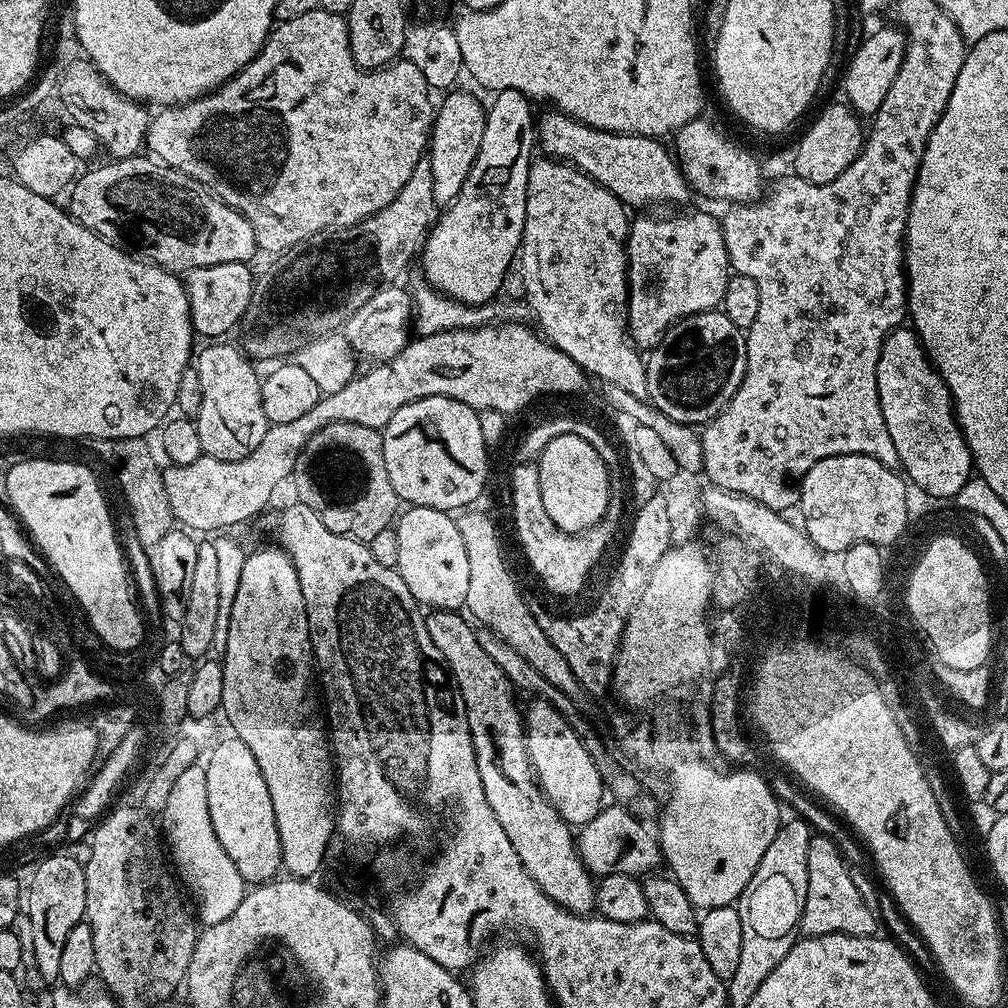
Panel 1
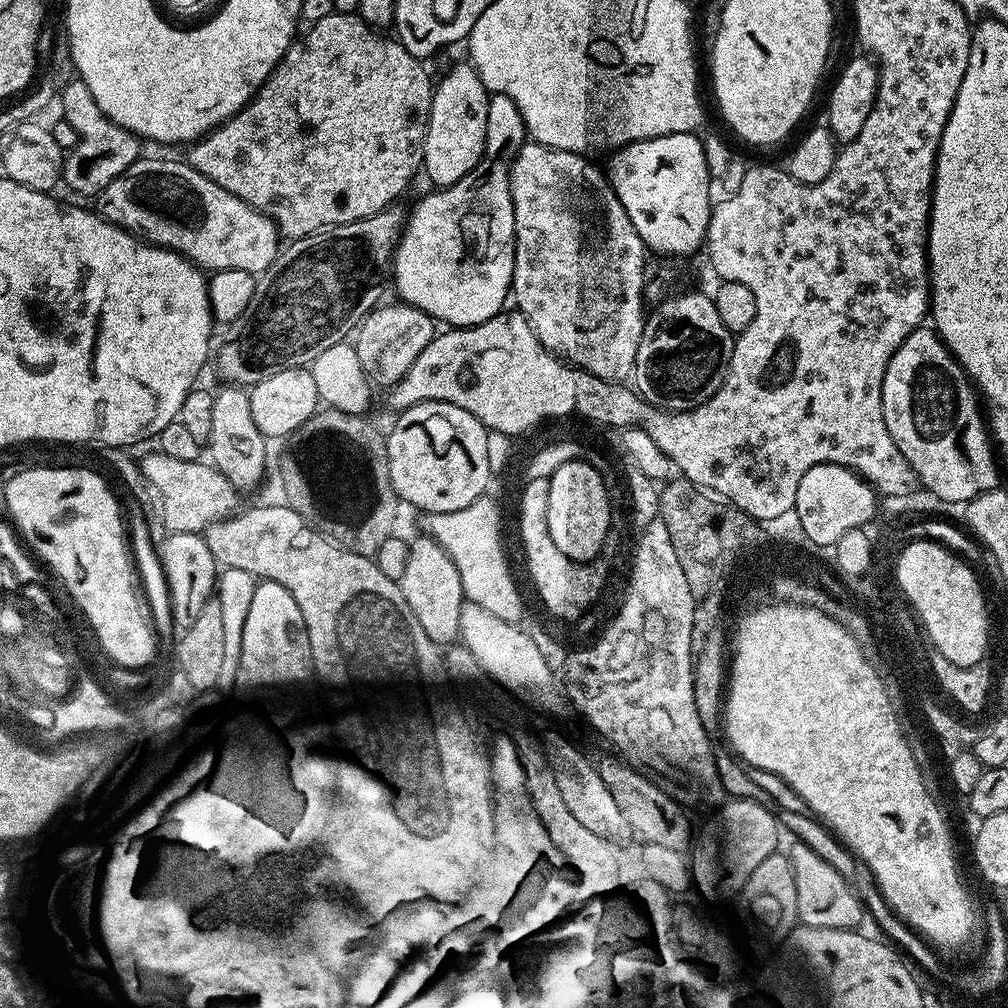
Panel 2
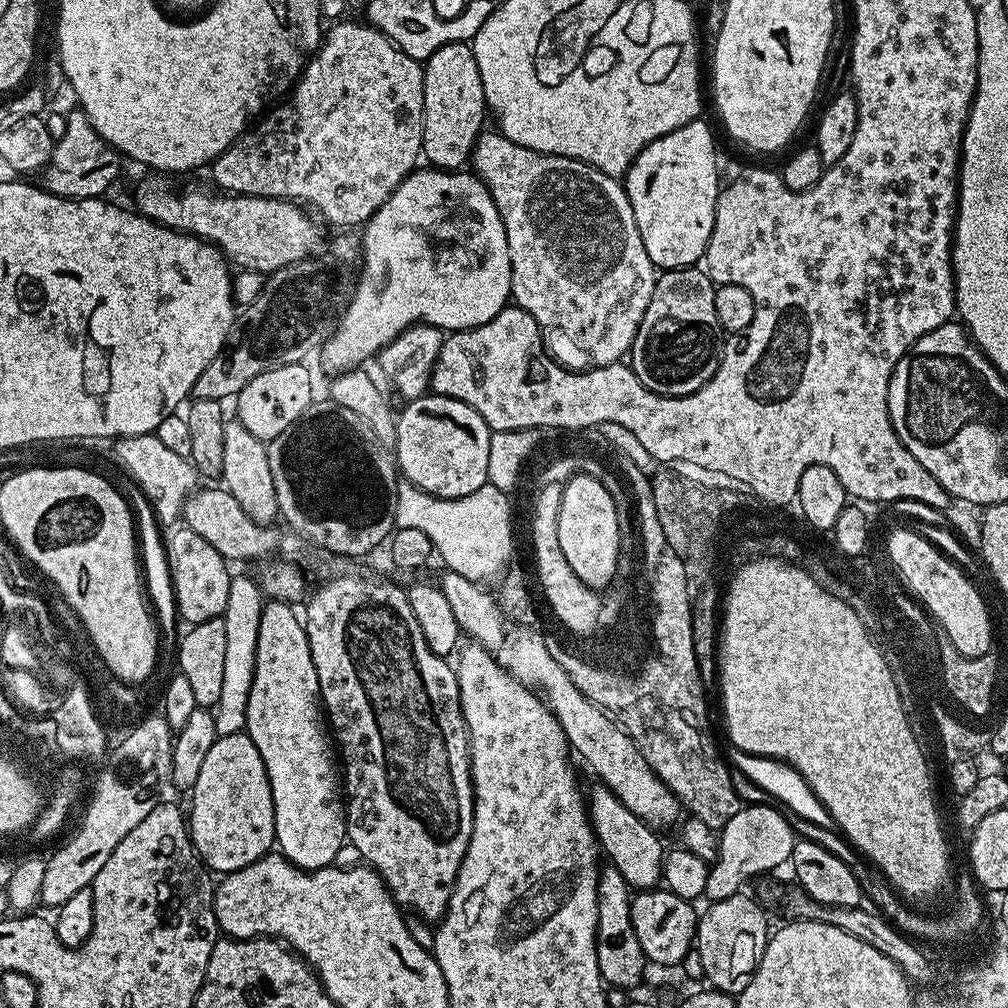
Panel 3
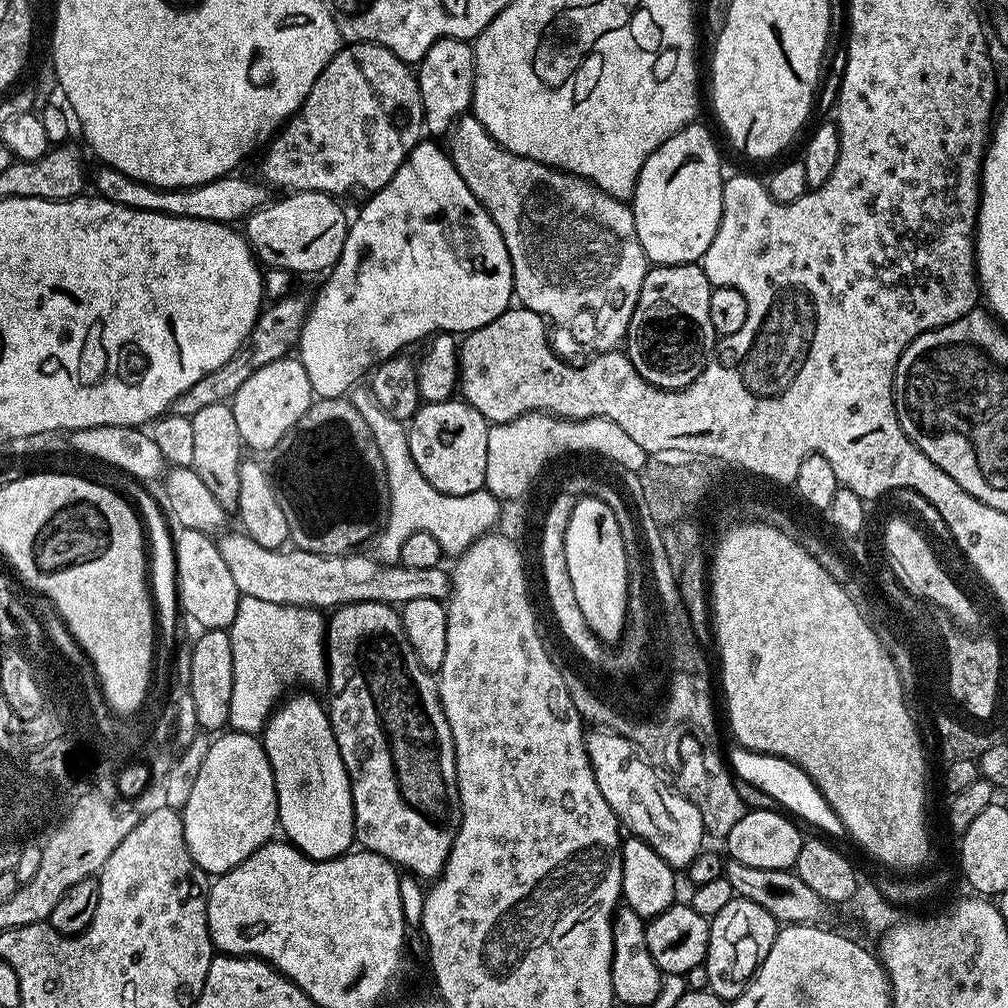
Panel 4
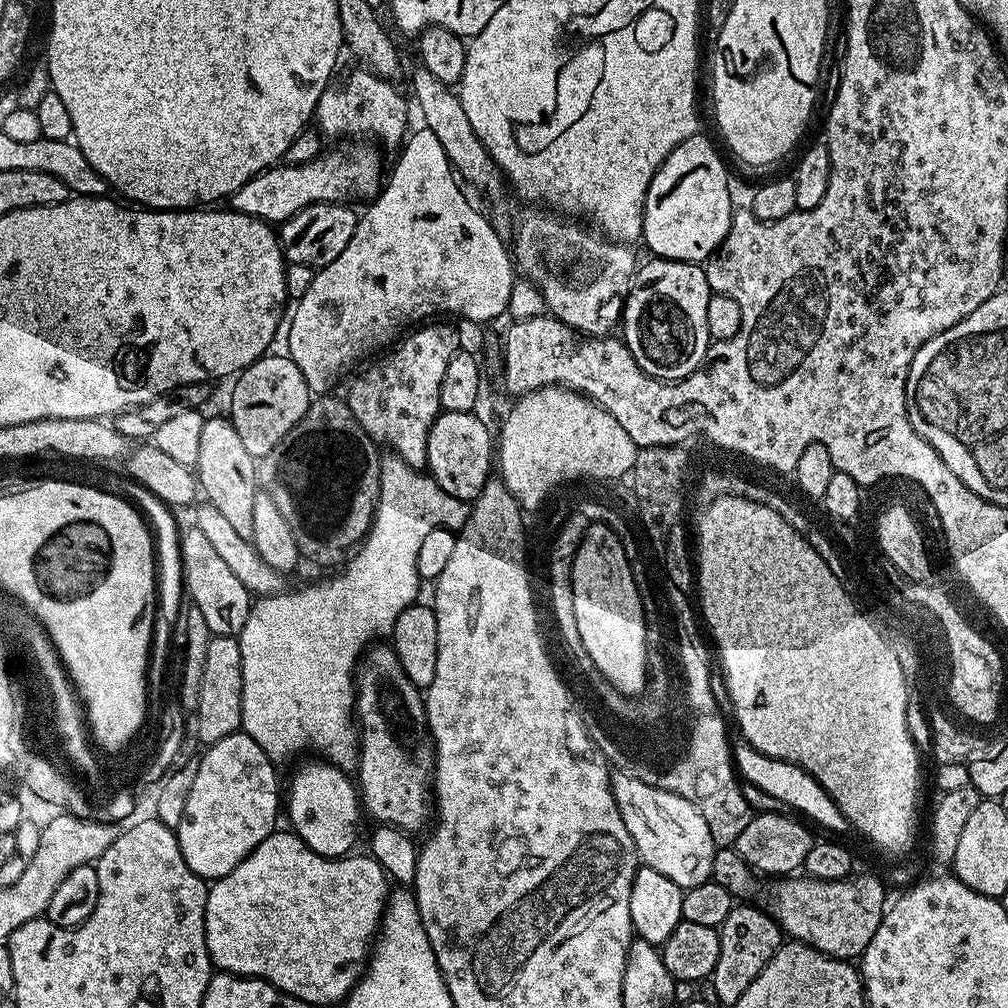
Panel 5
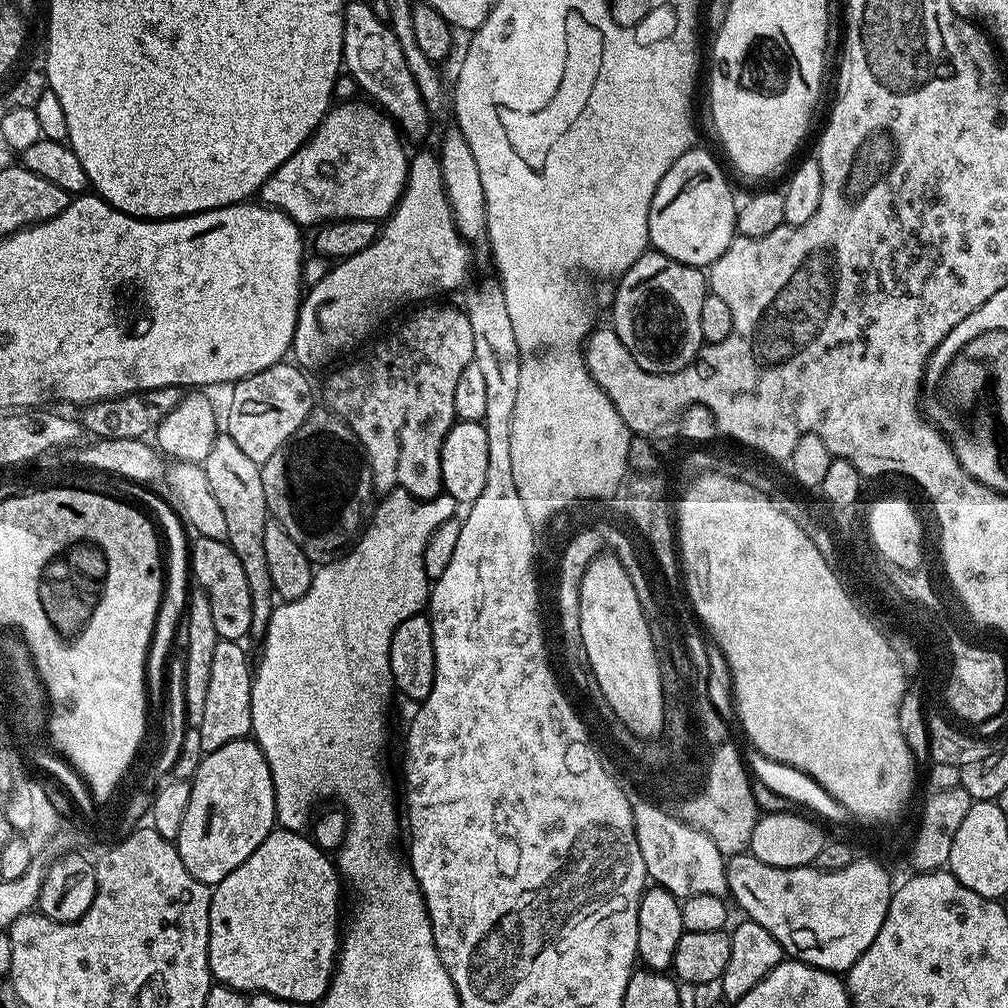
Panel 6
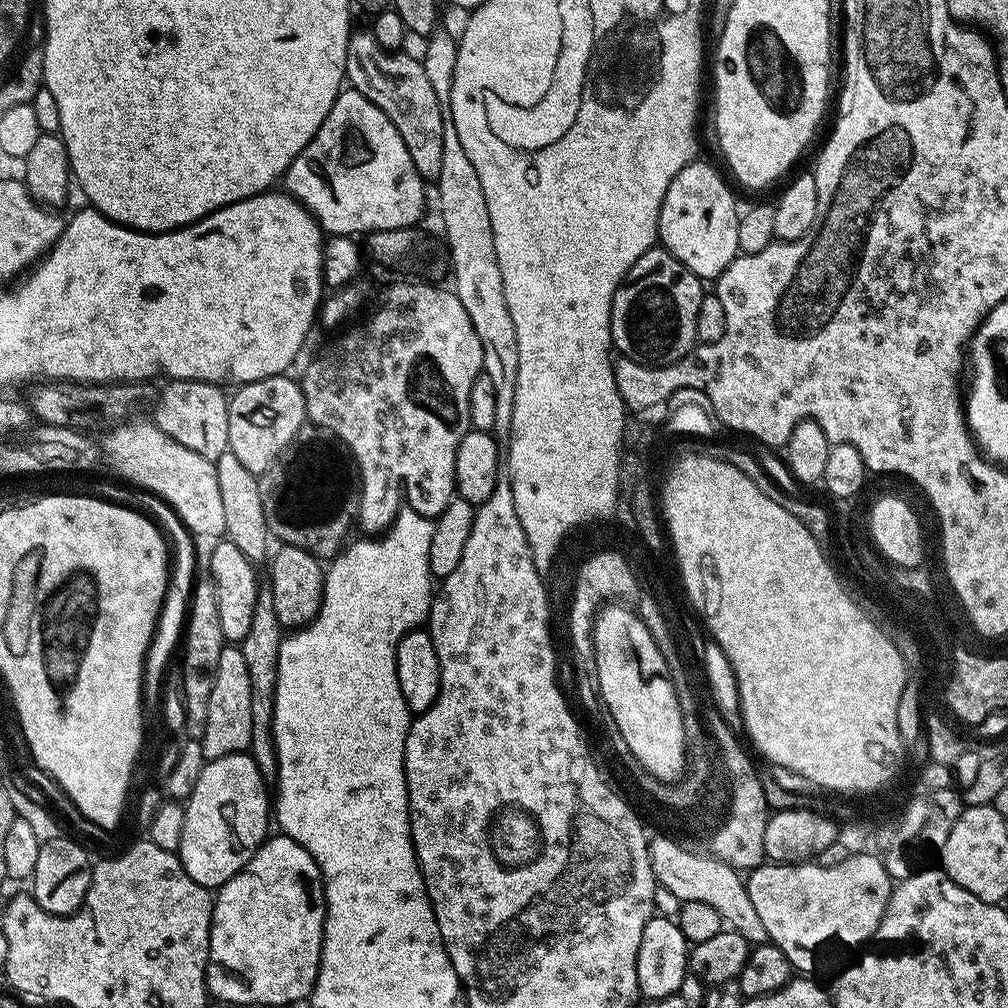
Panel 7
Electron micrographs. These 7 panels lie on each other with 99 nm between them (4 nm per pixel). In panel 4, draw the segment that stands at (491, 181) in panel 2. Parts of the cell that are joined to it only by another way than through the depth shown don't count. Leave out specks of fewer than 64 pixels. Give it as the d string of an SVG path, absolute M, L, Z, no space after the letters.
M421 139L419 144L414 146L414 150L404 159L402 166L390 178L390 182L385 188L379 188L376 192L367 197L364 209L360 212L360 217L351 221L346 238L346 246L342 246L342 254L338 262L327 273L324 285L320 288L320 293L316 296L316 301L311 301L308 309L308 317L304 319L304 325L300 331L300 342L298 345L298 359L306 370L306 378L310 378L310 386L313 393L321 400L339 400L345 394L351 393L353 389L361 383L360 380L369 375L377 366L386 360L391 360L393 356L403 353L407 344L412 344L415 340L423 341L433 334L441 332L451 332L453 334L467 334L494 322L498 314L502 314L513 303L514 293L512 291L512 267L510 266L510 254L506 250L506 242L502 242L502 234L498 226L494 226L494 218L470 194L470 186L462 182L458 170L452 164L452 157L439 143L431 139Z

